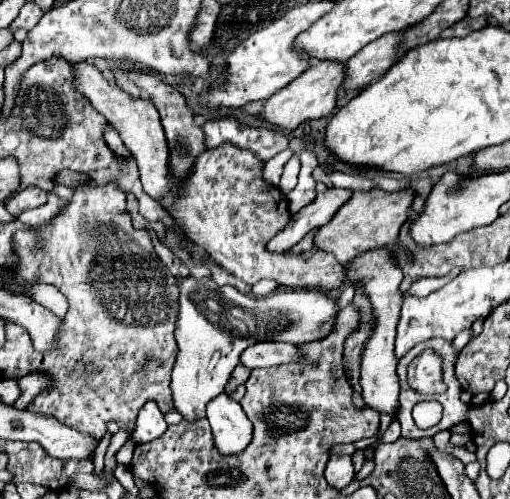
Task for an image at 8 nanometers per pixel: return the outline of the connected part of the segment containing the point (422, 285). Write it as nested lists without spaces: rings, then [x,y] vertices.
[[[454,268],[449,274],[441,278],[421,278],[408,291],[403,293],[403,298],[411,295],[426,297],[431,292],[445,286],[450,279],[455,278],[460,272],[462,272],[462,269]]]

